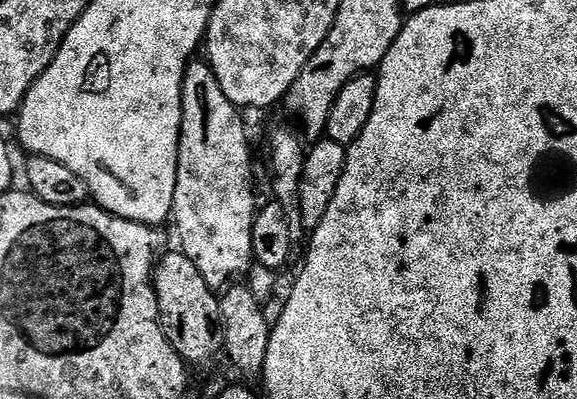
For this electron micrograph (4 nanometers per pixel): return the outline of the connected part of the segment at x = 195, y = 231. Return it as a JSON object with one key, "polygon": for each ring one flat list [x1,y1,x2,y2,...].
{"polygon":[[192,60,183,76,181,131,179,132,179,154,177,155,177,191,173,195,171,212,173,222,175,221,175,229,179,232,179,241,183,244,180,245,182,253,189,259,193,259,193,263,197,266,197,271,201,271,205,283,209,283,209,287,216,291,222,290,224,287,230,286,236,279,242,278,239,277,242,273,243,276,250,274,253,264,251,252,253,251,253,223,255,222,257,204,255,205,255,185,251,182,251,145,247,142,247,129,243,126,242,115,244,116,234,103,227,98,225,91,221,91,221,83,217,83,217,75,213,75,213,71,206,60]]}

